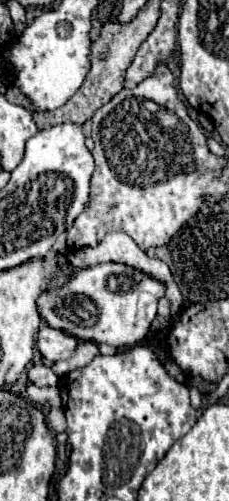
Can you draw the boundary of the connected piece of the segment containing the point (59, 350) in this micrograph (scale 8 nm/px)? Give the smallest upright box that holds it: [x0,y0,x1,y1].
[38,325,80,363]

